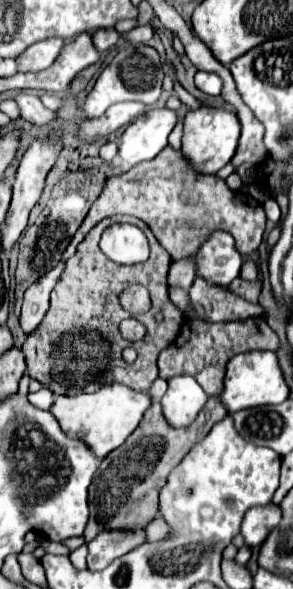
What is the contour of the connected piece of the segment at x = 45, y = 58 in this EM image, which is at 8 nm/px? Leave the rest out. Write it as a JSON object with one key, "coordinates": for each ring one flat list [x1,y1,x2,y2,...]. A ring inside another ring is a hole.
{"coordinates":[[53,37,53,39,43,39,37,41,33,45,29,45,19,57,17,61,43,61,43,69,51,67,57,59,57,55,61,53,61,47,65,45,65,39,61,37]]}

